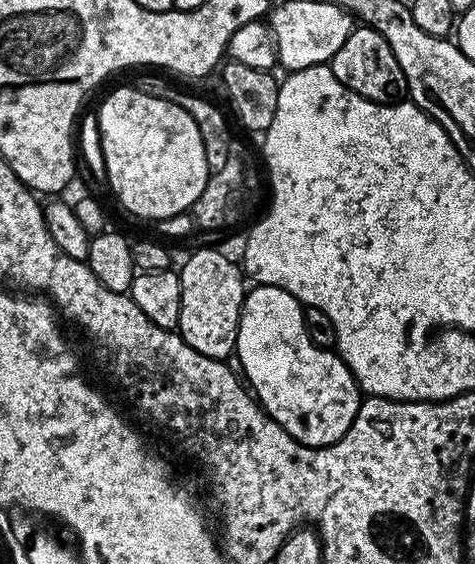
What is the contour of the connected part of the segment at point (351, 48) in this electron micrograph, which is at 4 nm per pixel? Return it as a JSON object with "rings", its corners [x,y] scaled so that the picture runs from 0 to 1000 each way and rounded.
{"rings":[[[745,50],[743,59],[731,62],[731,76],[705,90],[697,121],[714,147],[764,168],[775,179],[794,179],[800,186],[834,186],[838,179],[855,177],[861,156],[848,119],[840,119],[840,105],[832,105],[832,90],[823,90],[815,69],[806,69],[806,62],[787,51]]]}

